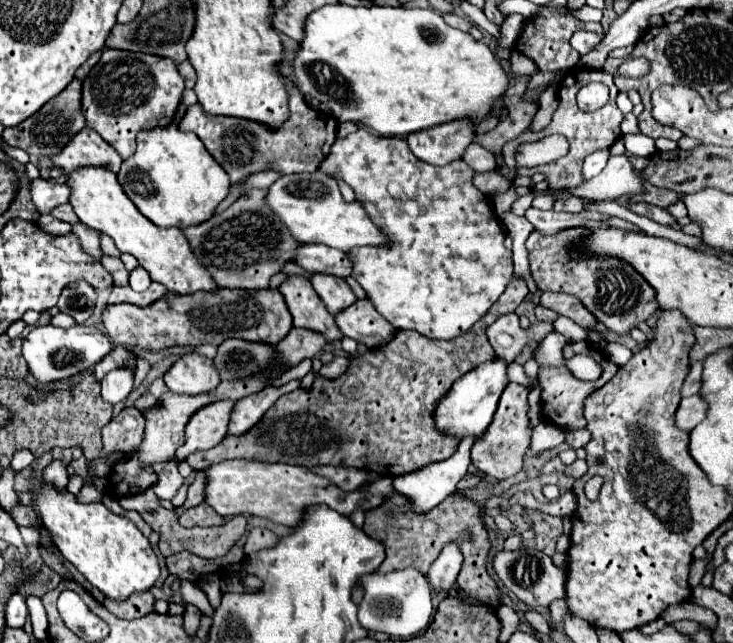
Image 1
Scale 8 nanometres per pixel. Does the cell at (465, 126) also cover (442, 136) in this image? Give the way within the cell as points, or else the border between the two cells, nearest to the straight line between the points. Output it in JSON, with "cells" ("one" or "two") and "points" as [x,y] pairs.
{"cells":"one","points":[[445,131]]}

